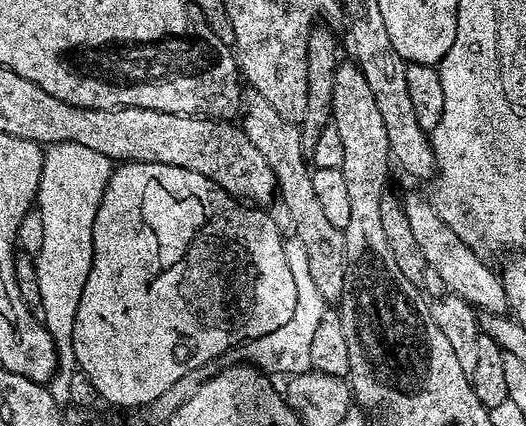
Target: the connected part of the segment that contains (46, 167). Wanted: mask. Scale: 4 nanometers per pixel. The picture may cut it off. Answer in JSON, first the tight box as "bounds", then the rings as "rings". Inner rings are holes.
{"bounds":[35,143,114,405],"rings":[[[55,143],[44,152],[35,196],[36,210],[43,217],[43,247],[35,256],[42,298],[39,311],[45,315],[46,332],[55,341],[57,354],[57,368],[47,386],[53,400],[65,405],[71,397],[71,373],[79,370],[73,348],[75,309],[79,309],[79,297],[87,285],[87,273],[91,273],[93,222],[114,164],[103,153],[78,143]]]}

